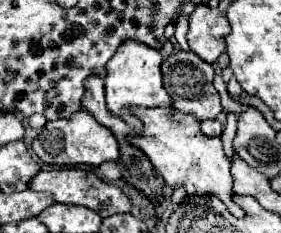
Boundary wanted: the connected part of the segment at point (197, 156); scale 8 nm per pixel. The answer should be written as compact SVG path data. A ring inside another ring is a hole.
M136 109L136 115L140 117L144 129L136 131L134 137L128 137L132 145L138 145L138 149L150 159L156 173L164 177L164 181L172 187L184 185L188 195L216 195L230 213L236 213L236 217L244 217L244 211L236 207L232 201L232 175L230 175L230 161L226 159L222 151L220 137L206 137L200 131L200 123L196 117L188 117L176 109Z

